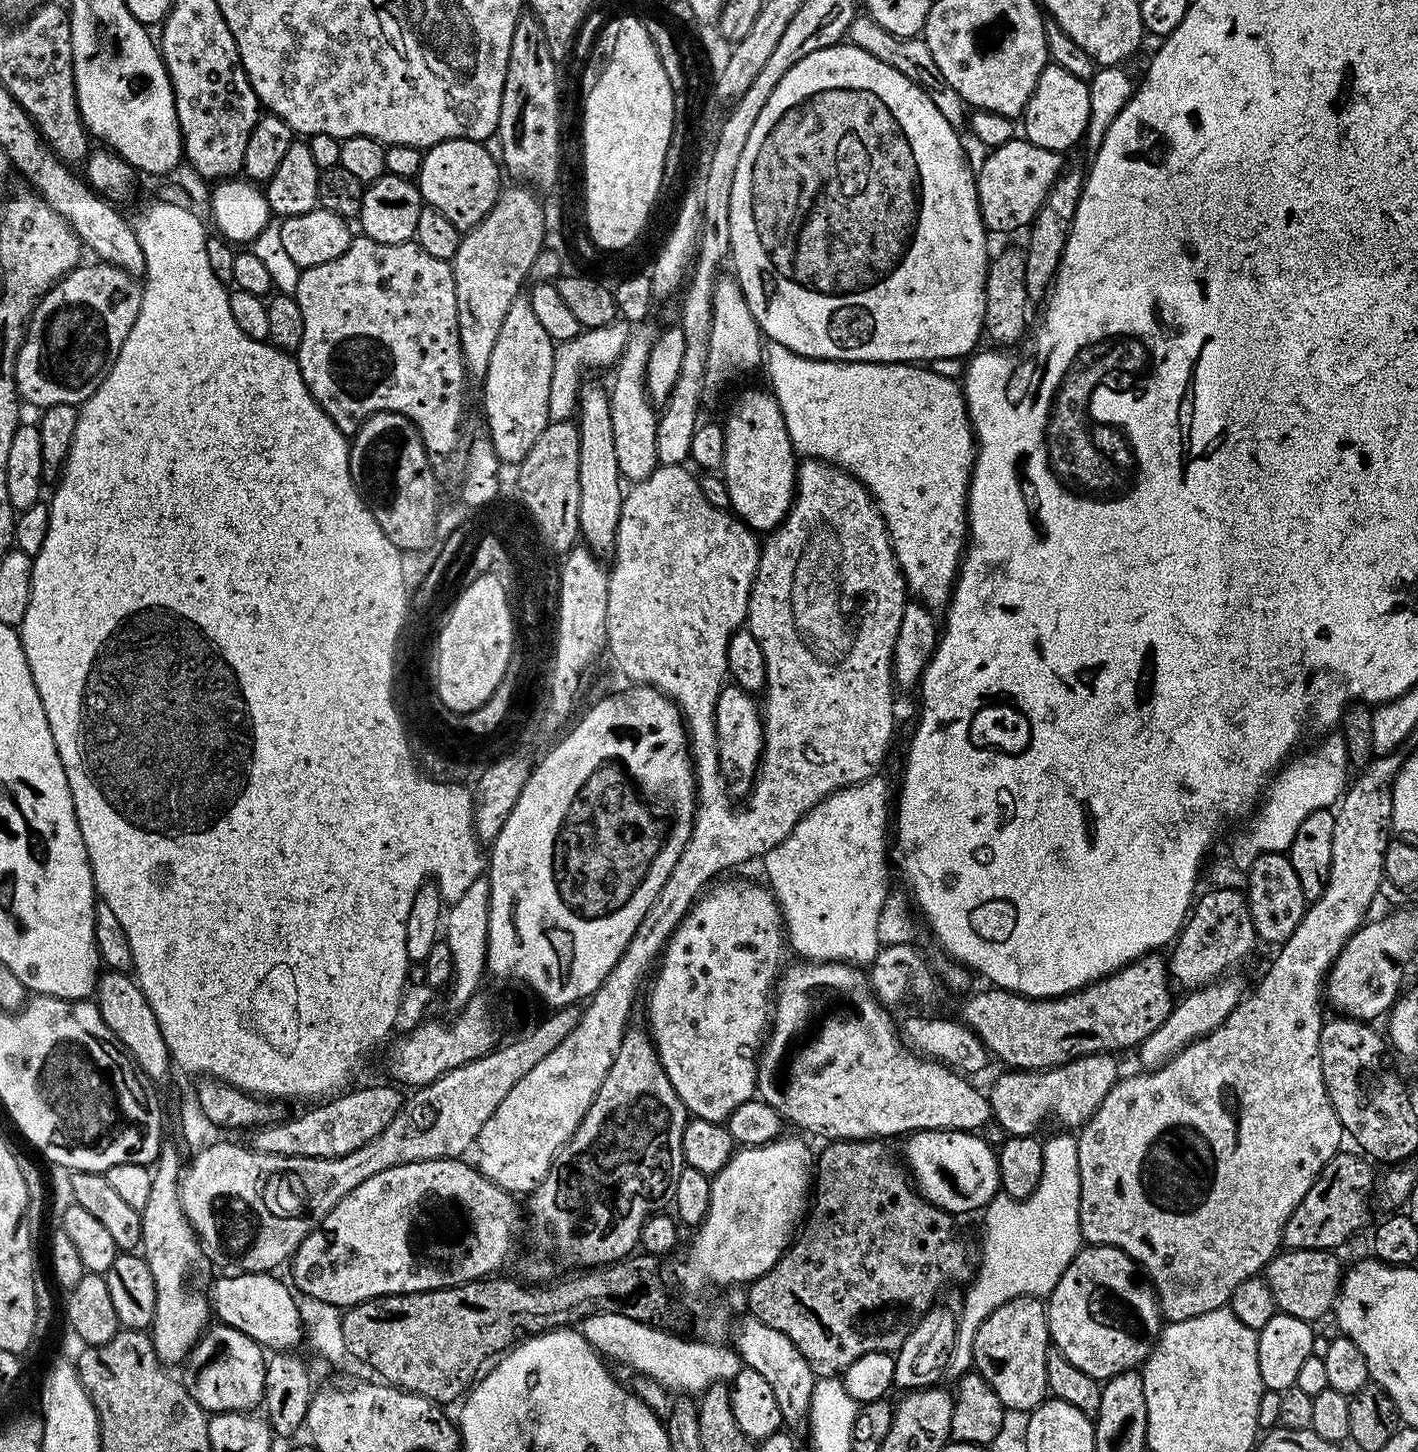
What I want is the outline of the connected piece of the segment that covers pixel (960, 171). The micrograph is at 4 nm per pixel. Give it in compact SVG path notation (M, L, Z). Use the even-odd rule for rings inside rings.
M839 42L830 45L829 48L820 49L817 52L806 54L796 65L791 66L782 76L782 80L774 86L773 93L762 107L754 122L754 128L750 132L750 138L746 142L746 150L742 150L742 159L738 161L738 171L734 174L734 190L730 190L730 264L732 262L736 280L742 286L742 294L750 306L750 314L758 322L761 332L773 344L781 344L790 349L794 354L805 356L811 360L849 360L850 362L870 362L871 364L907 364L909 362L929 362L936 358L961 358L967 357L977 347L979 340L982 340L984 330L984 311L986 310L986 274L988 273L988 252L989 233L984 226L984 219L980 217L978 206L978 194L976 193L976 178L974 168L968 165L964 157L964 148L960 145L961 133L938 114L938 106L930 102L928 95L920 89L910 78L898 74L886 62L878 62L866 50L854 46L851 42Z

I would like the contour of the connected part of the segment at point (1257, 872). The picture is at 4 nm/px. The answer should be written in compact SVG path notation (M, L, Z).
M1283 852L1264 853L1246 873L1248 888L1248 909L1252 915L1252 925L1257 937L1273 946L1286 943L1290 934L1298 926L1298 922L1304 917L1306 901L1302 894L1302 882L1298 882L1298 874L1294 874L1294 866L1288 861Z

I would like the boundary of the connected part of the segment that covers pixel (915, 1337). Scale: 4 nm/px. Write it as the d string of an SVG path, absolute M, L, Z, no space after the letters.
M949 1291L944 1297L932 1305L930 1311L916 1323L914 1331L911 1331L906 1342L899 1348L894 1356L894 1386L904 1388L900 1390L915 1390L927 1388L949 1362L953 1353L954 1342L957 1338L957 1326L959 1324L959 1309L963 1305L963 1297L958 1291Z

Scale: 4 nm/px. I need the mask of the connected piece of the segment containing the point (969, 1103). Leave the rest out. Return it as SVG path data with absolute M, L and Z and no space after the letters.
M834 961L796 963L798 964L790 965L791 963L789 963L781 971L780 979L774 989L776 997L774 1011L770 1016L770 1031L767 1033L766 1043L762 1048L762 1063L756 1073L759 1099L765 1100L775 1112L780 1113L787 1123L789 1120L790 1123L797 1124L798 1127L805 1128L806 1131L813 1132L816 1136L825 1136L823 1139L831 1142L834 1140L875 1140L900 1135L903 1137L905 1134L922 1130L942 1130L943 1128L950 1128L953 1132L976 1132L987 1120L993 1119L991 1102L988 1101L987 1095L983 1091L980 1093L968 1081L971 1079L965 1078L946 1064L917 1054L905 1043L902 1039L901 1029L898 1024L892 1021L892 1016L888 1013L891 1011L880 1003L880 999L873 992L869 977L863 967Z

